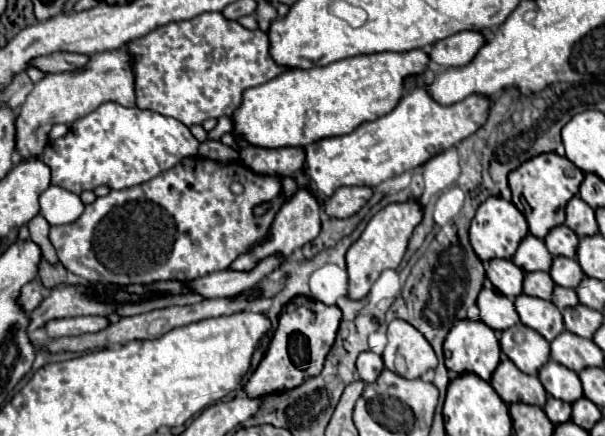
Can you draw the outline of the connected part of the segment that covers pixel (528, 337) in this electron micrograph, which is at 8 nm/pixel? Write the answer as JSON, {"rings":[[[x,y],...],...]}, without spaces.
{"rings":[[[515,324],[503,330],[499,344],[507,358],[513,360],[521,372],[529,374],[537,374],[551,354],[549,342],[539,332],[533,332],[523,324]]]}

